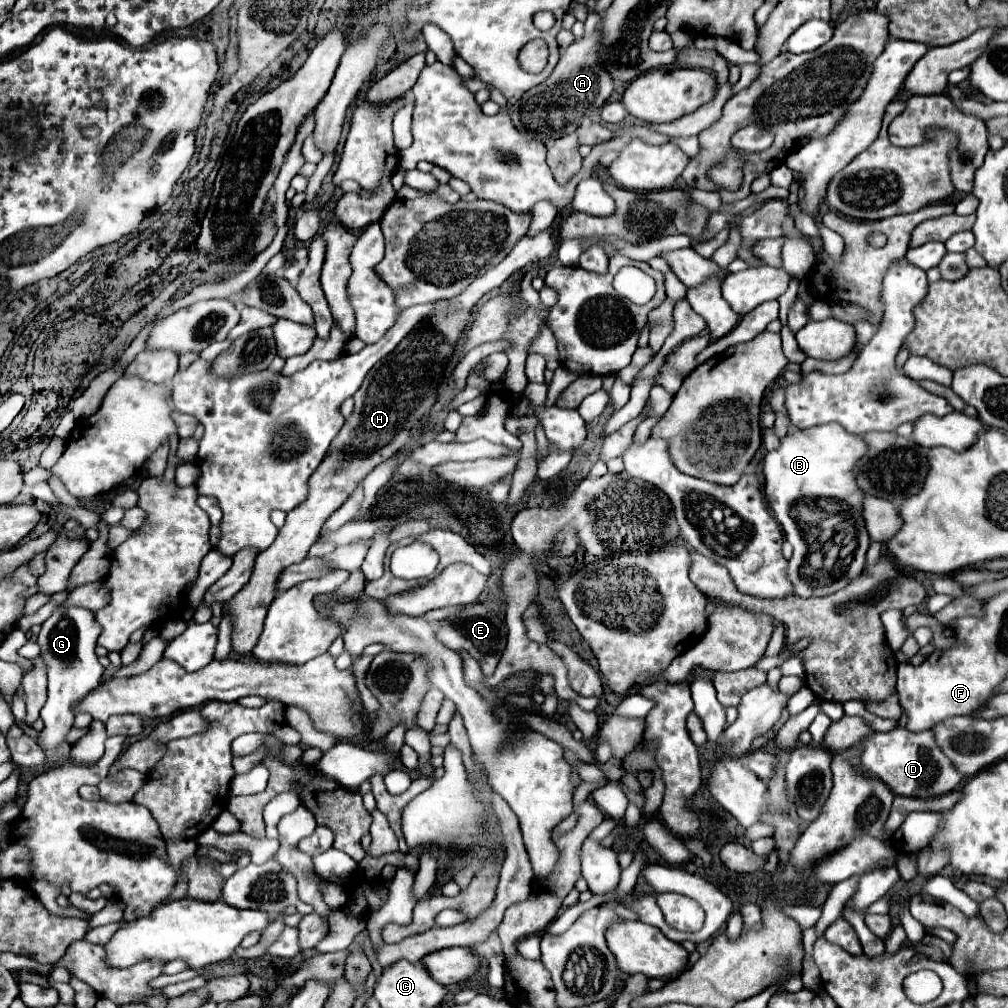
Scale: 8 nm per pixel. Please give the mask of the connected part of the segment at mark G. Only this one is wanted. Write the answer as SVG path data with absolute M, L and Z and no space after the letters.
M59 604L53 614L41 624L41 632L37 636L37 642L41 646L41 656L47 664L47 678L49 678L49 694L47 702L41 708L41 720L45 722L45 728L41 730L37 742L43 750L55 750L61 742L65 742L67 732L73 726L73 702L77 698L83 698L93 686L101 682L103 666L97 660L95 646L97 638L101 634L101 626L91 610L81 606L65 606Z

